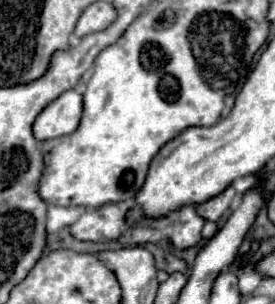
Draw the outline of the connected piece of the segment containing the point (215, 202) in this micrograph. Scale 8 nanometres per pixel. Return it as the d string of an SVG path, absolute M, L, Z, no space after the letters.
M230 186L230 188L226 188L222 194L210 198L208 202L198 204L198 206L196 206L196 212L198 212L204 220L216 222L216 220L220 220L220 216L228 210L228 206L230 206L230 202L232 202L234 196L236 196L236 190Z

